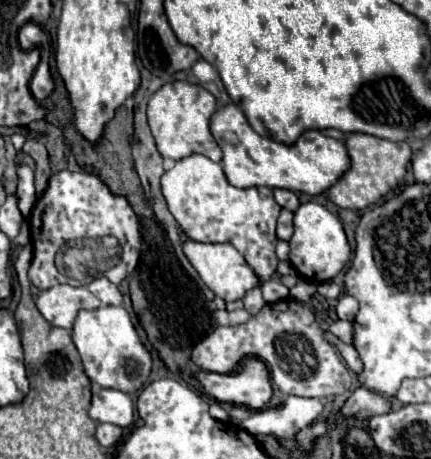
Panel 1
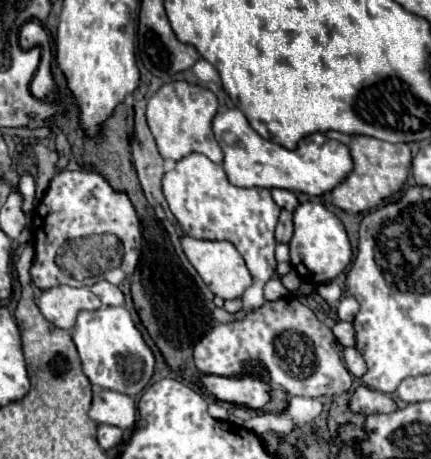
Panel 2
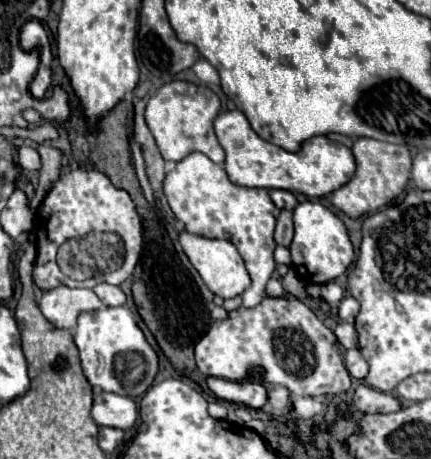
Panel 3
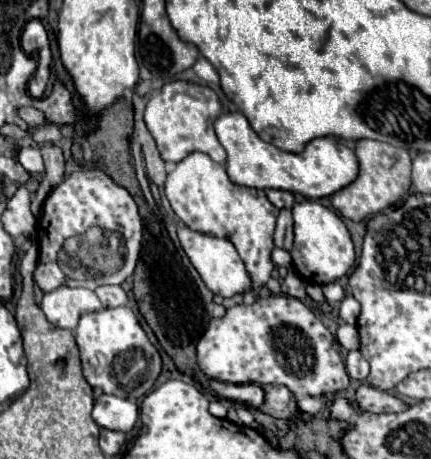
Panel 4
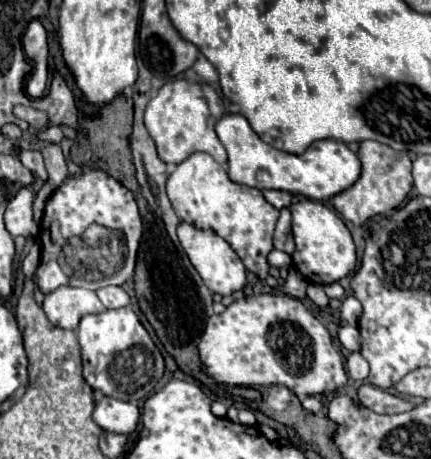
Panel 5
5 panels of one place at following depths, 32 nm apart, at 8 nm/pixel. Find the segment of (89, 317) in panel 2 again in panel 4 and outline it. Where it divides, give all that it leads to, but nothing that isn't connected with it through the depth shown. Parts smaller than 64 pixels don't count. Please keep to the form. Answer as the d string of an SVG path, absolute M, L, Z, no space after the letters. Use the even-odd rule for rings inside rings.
M126 306L84 314L76 328L76 342L80 346L86 382L92 388L100 388L104 394L138 402L148 392L152 392L154 382L162 372L160 352L148 340L136 314Z

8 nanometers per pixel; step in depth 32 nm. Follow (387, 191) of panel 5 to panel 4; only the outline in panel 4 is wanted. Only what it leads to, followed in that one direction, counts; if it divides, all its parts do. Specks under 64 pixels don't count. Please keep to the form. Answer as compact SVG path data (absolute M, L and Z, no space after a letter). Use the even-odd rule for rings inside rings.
M358 140L356 156L360 162L358 178L350 186L336 192L330 200L332 200L332 206L344 218L352 222L362 222L378 212L388 210L390 206L396 206L402 200L402 196L410 190L410 184L412 184L412 178L410 178L412 160L406 148L396 148L378 140Z

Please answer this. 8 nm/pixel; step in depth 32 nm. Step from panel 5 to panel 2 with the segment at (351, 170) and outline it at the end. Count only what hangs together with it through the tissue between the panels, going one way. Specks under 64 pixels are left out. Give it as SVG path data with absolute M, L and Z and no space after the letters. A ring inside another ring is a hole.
M238 108L218 112L212 122L212 128L220 148L224 150L224 172L234 186L284 188L308 196L322 196L332 188L336 188L340 180L346 180L348 172L352 172L354 168L348 146L330 140L324 134L312 134L300 140L298 148L290 152L270 140L260 138Z

